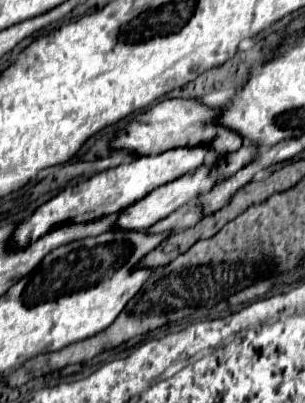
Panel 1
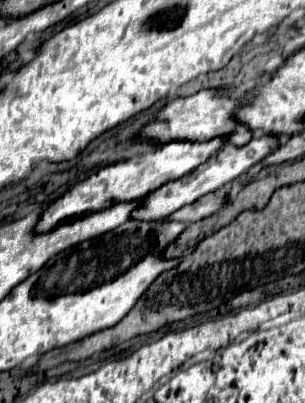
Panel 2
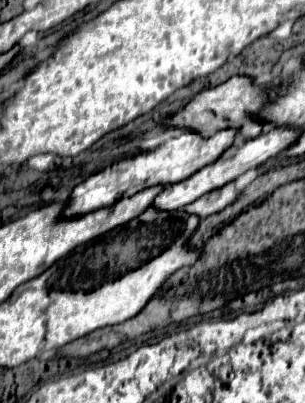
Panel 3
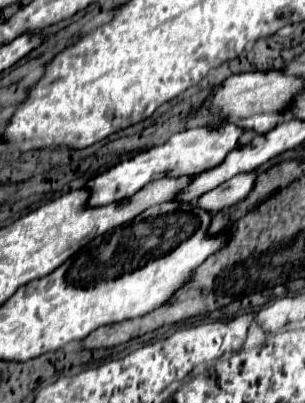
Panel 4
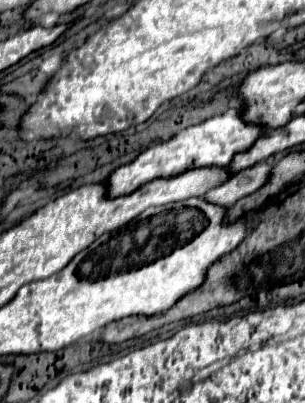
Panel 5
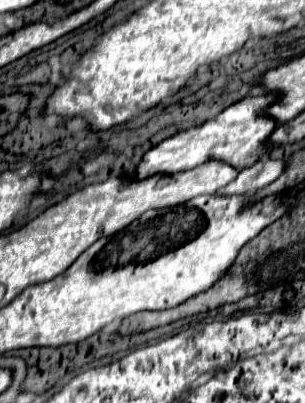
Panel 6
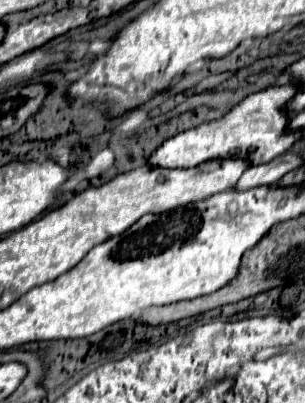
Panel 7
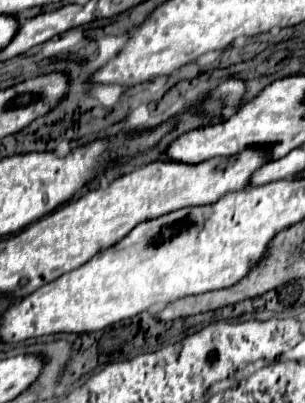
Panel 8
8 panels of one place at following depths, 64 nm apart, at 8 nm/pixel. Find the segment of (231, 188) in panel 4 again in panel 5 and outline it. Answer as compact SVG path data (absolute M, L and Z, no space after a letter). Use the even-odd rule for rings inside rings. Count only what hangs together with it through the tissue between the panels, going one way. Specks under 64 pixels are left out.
M260 162L252 168L238 172L236 176L230 176L224 184L220 184L220 188L212 188L212 192L206 192L204 198L212 204L232 206L236 200L256 192L268 180L268 176L270 176L270 164Z

